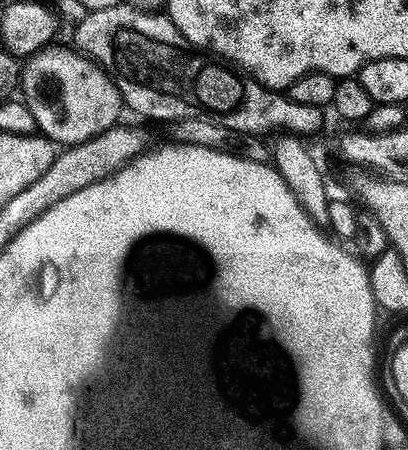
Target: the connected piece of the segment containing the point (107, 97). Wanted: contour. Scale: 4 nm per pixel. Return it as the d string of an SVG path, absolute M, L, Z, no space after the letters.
M58 45L45 46L21 63L21 97L32 116L36 116L38 130L51 142L67 147L113 128L124 103L113 78L93 57Z

